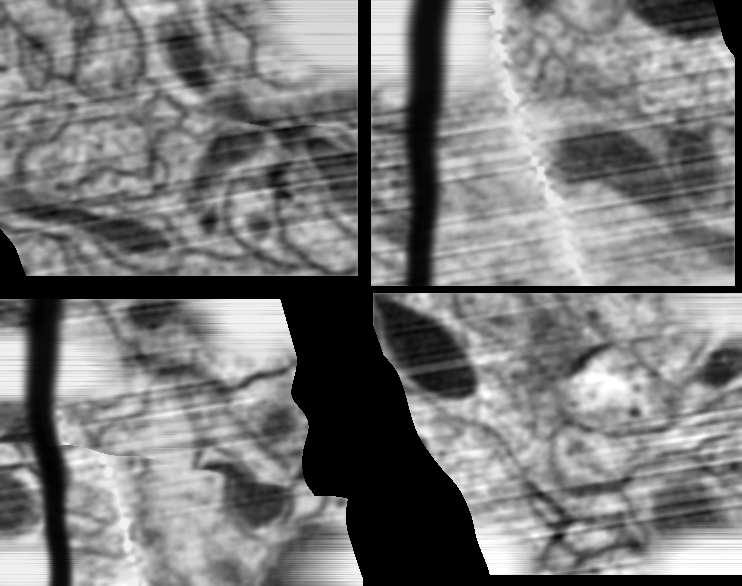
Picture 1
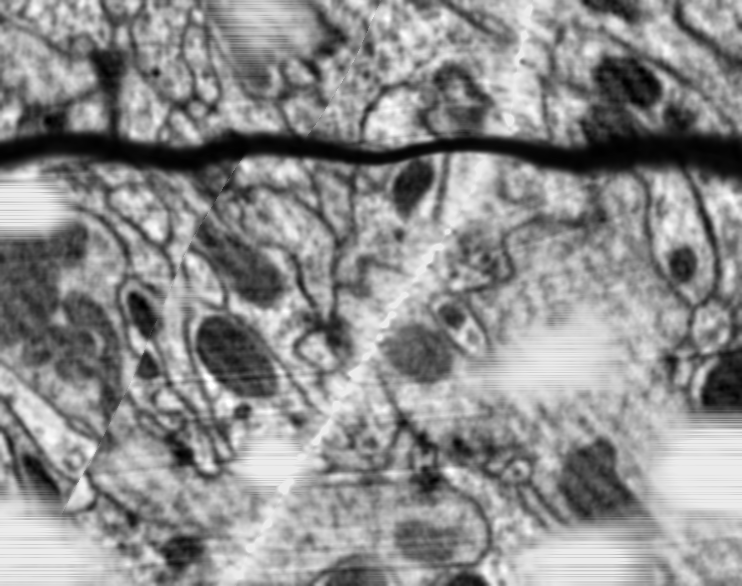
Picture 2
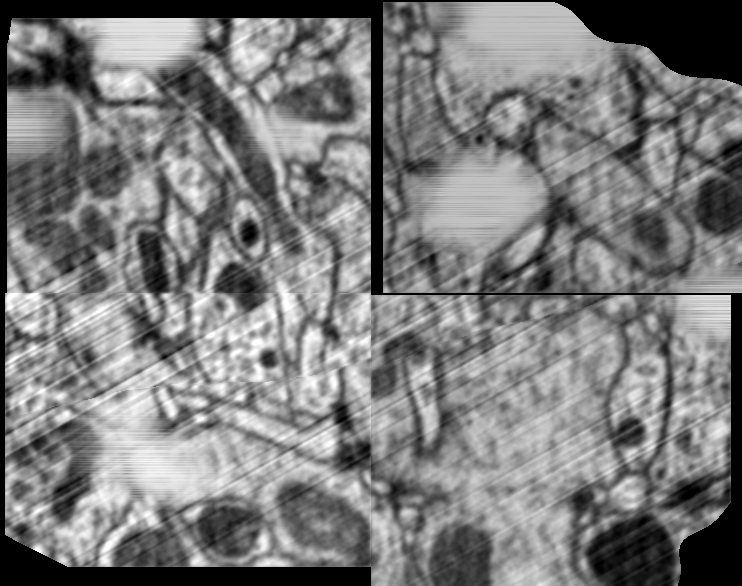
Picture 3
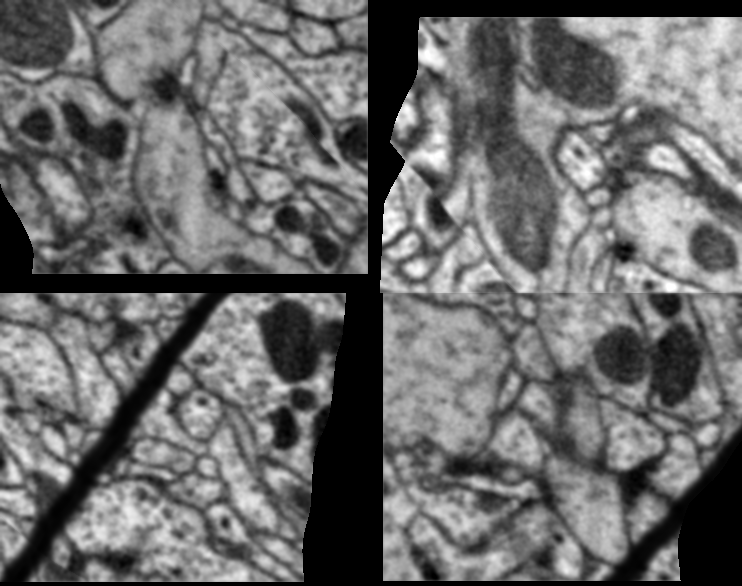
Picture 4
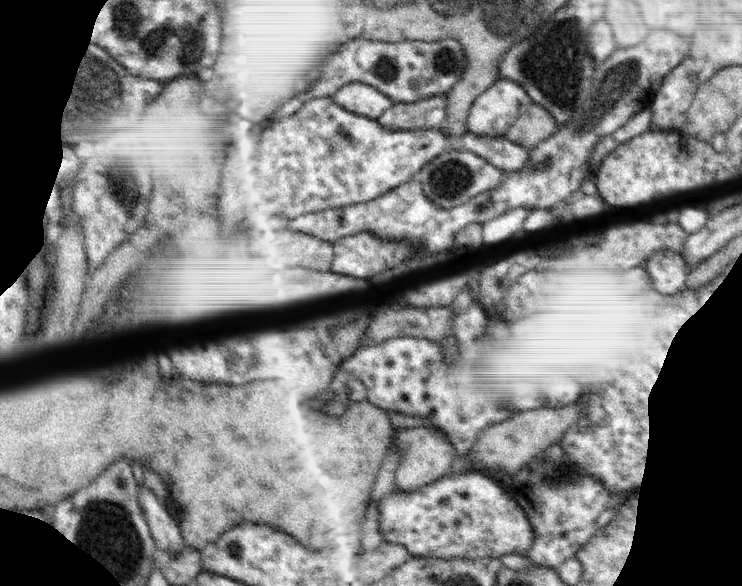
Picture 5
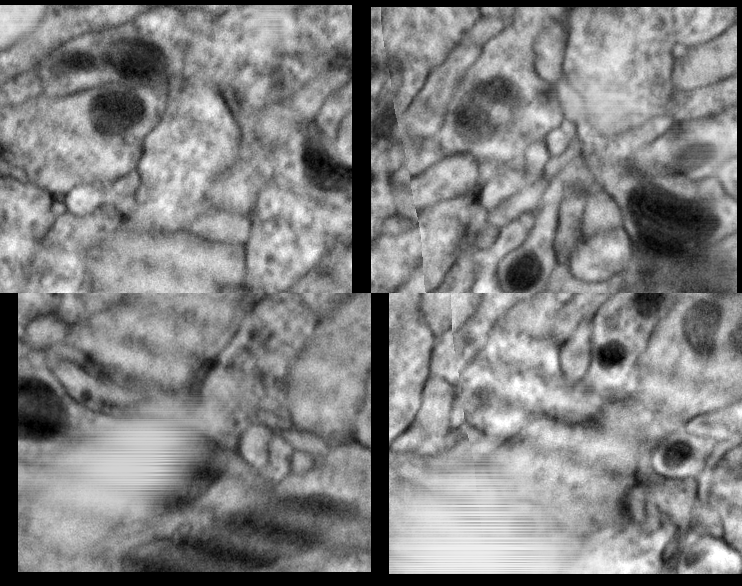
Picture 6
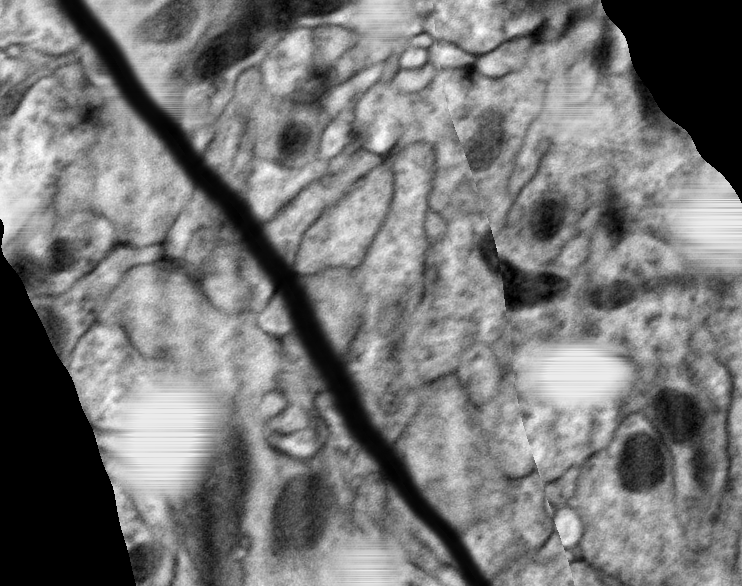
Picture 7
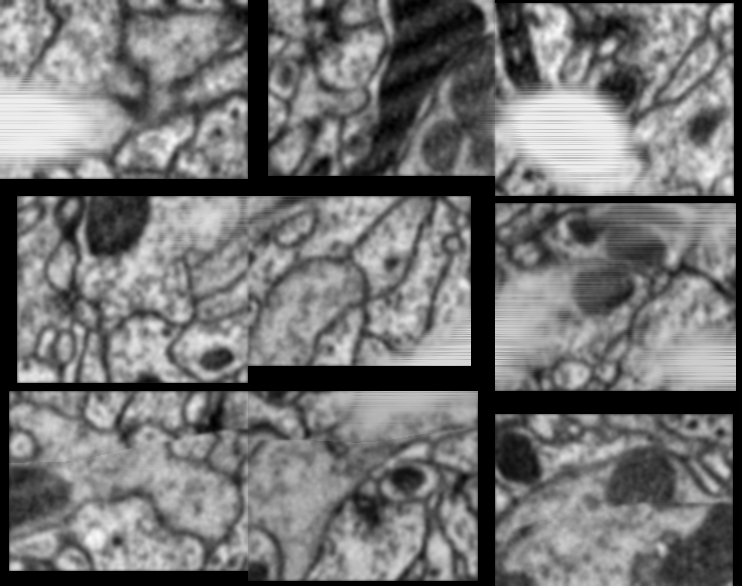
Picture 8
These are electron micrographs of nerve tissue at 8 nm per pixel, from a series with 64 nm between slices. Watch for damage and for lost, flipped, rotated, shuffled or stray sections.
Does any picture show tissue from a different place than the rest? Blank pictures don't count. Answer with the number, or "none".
none

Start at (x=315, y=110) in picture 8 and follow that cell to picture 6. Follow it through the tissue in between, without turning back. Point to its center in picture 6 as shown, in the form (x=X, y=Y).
(x=563, y=290)

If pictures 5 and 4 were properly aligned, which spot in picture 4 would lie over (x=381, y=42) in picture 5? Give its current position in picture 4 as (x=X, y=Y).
(x=266, y=240)

